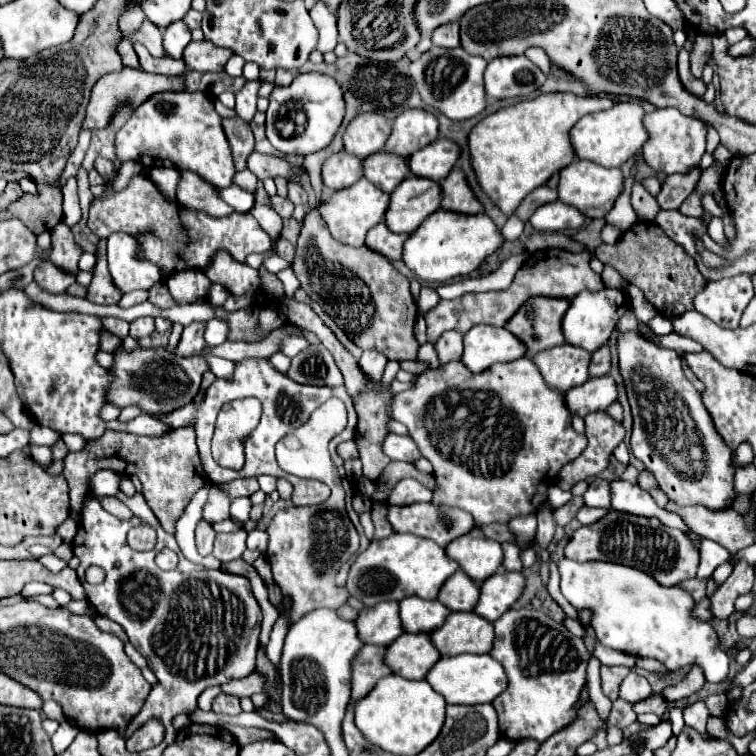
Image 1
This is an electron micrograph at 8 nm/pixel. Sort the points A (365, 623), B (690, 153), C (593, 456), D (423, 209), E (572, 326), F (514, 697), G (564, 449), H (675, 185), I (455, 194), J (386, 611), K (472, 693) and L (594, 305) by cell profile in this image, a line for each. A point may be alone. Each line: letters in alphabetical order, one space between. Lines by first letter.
A J
B
C
D
E L
F
G
H
I
K

